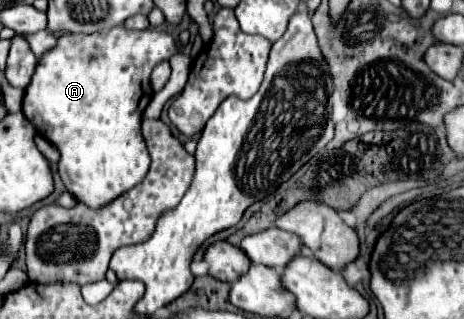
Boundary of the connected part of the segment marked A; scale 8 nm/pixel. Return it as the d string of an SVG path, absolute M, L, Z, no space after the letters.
M113 27L91 35L67 33L59 37L55 49L39 59L31 83L25 89L23 115L35 125L39 135L59 149L59 175L77 201L91 209L101 209L101 205L109 205L109 201L115 201L145 179L151 159L141 135L141 117L153 95L149 77L159 61L167 61L175 53L177 45L169 33L159 29L127 31L125 27Z

